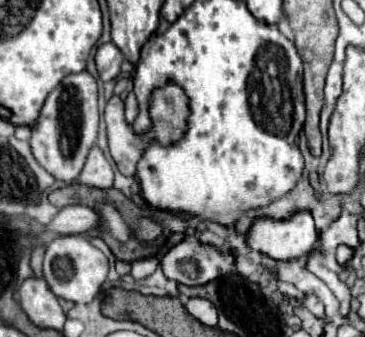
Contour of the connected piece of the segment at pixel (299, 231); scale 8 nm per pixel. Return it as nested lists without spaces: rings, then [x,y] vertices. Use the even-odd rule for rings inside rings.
[[[299,209],[287,219],[255,217],[253,225],[249,227],[249,231],[245,235],[245,241],[253,251],[259,251],[275,261],[291,261],[291,259],[307,257],[307,255],[313,255],[315,251],[321,249],[321,241],[319,241],[319,233],[315,229],[313,215],[307,209]]]

